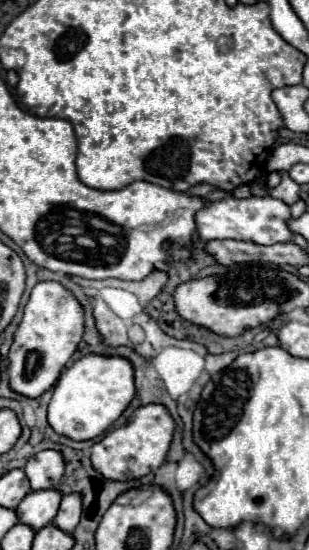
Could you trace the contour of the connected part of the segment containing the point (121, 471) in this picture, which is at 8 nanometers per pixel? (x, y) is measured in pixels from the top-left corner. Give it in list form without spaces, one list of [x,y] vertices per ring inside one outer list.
[[[148,403],[138,407],[130,421],[110,431],[102,441],[92,447],[92,465],[106,479],[138,479],[158,469],[168,455],[176,423],[166,407],[160,403]]]

